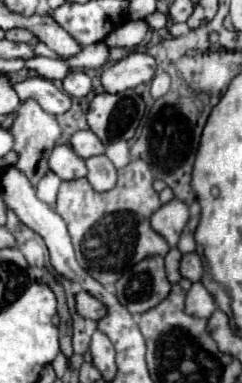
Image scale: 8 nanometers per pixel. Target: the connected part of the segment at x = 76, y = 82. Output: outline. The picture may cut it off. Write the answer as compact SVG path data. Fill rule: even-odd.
M72 70L64 80L62 80L64 92L72 98L84 98L90 88L92 88L92 80L88 74L84 74L82 70Z

